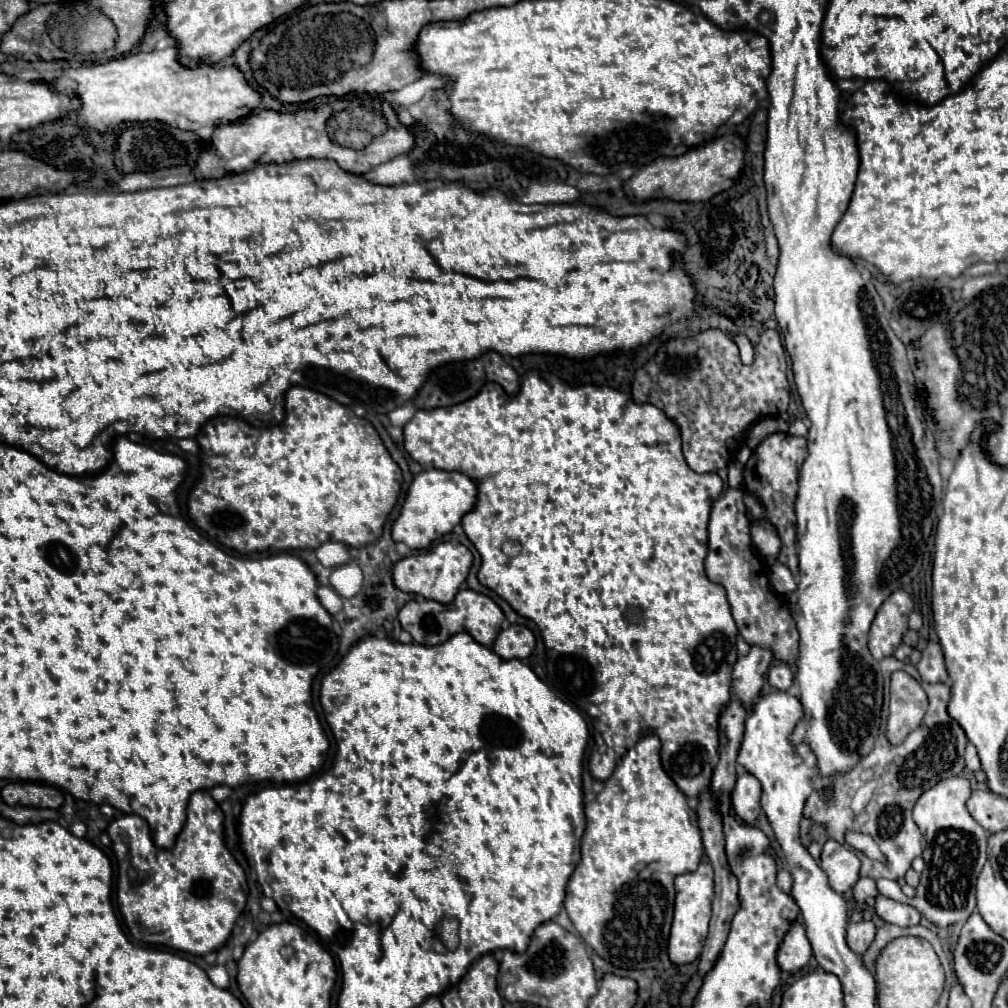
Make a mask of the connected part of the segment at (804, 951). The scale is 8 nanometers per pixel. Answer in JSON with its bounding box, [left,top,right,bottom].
[777,922,811,972]

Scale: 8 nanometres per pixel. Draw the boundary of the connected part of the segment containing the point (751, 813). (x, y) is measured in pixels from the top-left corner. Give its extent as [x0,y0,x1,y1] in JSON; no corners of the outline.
[731,774,761,824]

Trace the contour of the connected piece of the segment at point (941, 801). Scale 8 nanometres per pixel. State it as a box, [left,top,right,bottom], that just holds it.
[907,776,987,926]

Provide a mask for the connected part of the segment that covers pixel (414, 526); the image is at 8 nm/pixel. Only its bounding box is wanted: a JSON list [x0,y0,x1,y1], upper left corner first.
[393,470,477,550]

